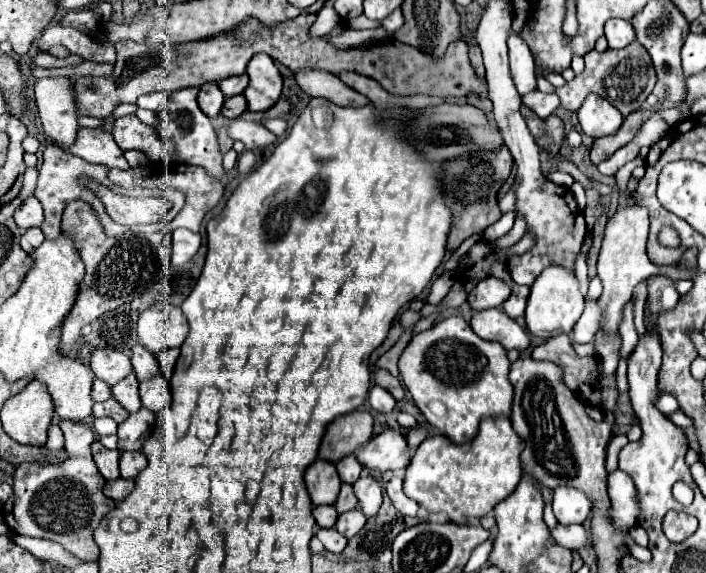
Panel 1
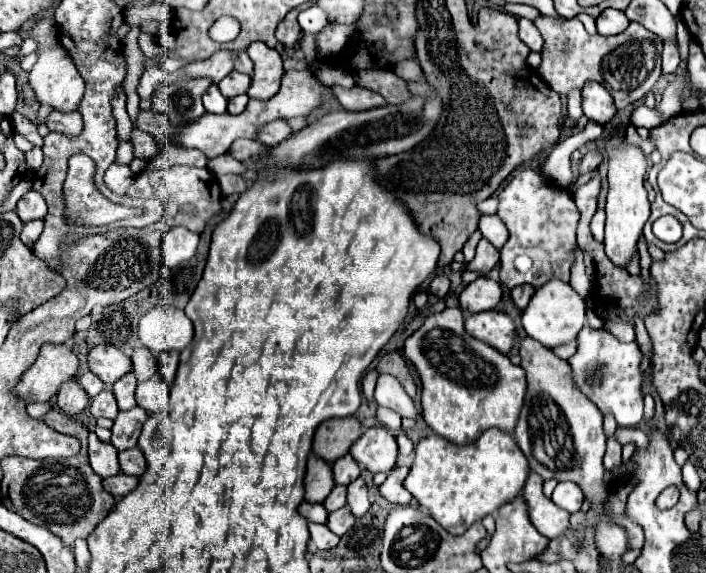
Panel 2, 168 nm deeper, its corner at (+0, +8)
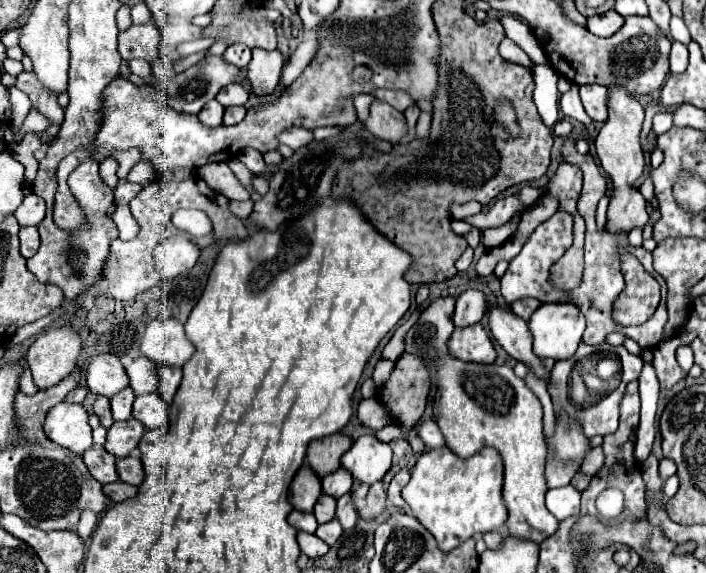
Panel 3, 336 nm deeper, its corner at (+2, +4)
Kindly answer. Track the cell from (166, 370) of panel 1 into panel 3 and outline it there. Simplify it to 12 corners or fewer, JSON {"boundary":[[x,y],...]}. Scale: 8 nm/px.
{"boundary":[[158,366],[158,392],[166,404],[172,402],[182,368]]}

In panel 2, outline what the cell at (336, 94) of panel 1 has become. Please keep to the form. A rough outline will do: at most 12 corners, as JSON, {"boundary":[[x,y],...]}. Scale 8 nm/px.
{"boundary":[[332,86],[350,112],[382,108],[388,102],[362,86]]}

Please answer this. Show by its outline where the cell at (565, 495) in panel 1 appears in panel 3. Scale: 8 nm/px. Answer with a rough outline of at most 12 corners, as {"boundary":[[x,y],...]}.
{"boundary":[[572,484],[546,492],[558,520],[578,514],[580,492]]}

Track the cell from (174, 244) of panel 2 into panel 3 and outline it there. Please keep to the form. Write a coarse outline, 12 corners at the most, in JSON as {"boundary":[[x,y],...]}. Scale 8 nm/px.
{"boundary":[[184,234],[164,238],[154,264],[164,278],[190,270],[200,256]]}

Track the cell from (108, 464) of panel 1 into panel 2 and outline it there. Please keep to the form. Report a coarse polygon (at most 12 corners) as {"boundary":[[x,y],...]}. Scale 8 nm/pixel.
{"boundary":[[88,436],[90,466],[108,478],[120,472],[118,450]]}

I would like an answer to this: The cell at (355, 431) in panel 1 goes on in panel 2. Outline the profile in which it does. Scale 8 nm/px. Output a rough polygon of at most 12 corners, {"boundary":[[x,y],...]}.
{"boundary":[[326,420],[312,452],[332,464],[360,438],[360,422]]}

